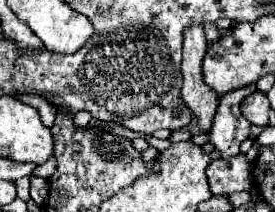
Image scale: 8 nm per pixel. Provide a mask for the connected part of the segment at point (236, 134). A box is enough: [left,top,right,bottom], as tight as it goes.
[209,85,257,161]

